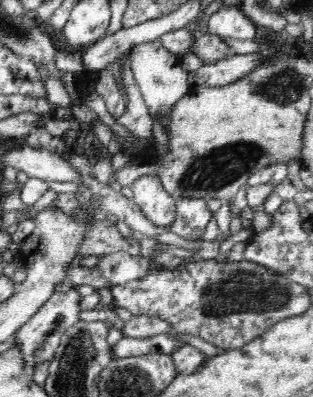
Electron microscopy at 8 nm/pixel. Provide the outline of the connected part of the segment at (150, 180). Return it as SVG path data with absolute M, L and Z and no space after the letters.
M144 175L134 181L131 186L133 201L141 209L141 214L156 226L169 228L176 218L176 199L164 190L161 180L155 175Z

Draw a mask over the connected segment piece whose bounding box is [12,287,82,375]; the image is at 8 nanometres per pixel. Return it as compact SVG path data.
M75 287L66 291L66 293L55 293L29 318L28 322L15 330L12 340L15 341L15 346L21 350L21 359L28 375L32 375L32 370L38 364L42 364L46 360L50 360L50 362L54 360L54 354L61 342L62 335L67 328L80 321L81 307L79 305L82 297Z

